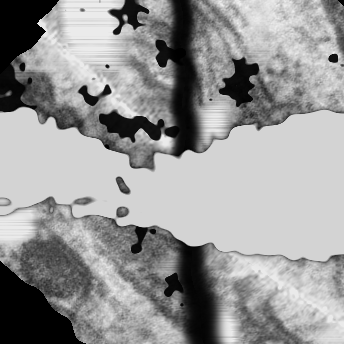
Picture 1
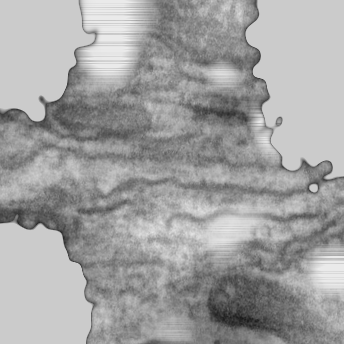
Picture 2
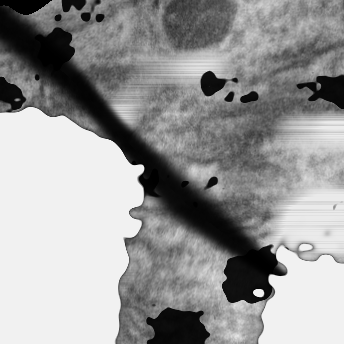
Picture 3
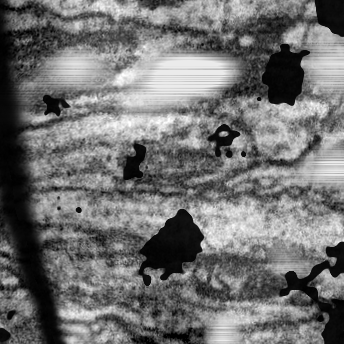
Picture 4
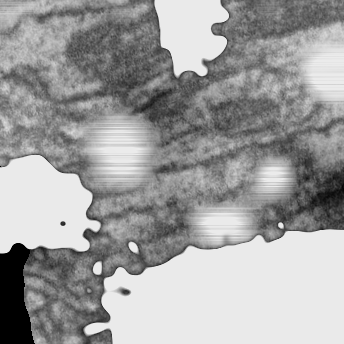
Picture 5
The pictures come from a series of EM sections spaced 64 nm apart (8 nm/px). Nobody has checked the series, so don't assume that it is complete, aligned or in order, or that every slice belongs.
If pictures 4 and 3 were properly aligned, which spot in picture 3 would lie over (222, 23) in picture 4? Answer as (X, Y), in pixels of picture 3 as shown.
(236, 69)

